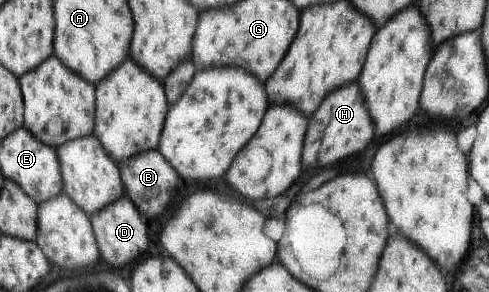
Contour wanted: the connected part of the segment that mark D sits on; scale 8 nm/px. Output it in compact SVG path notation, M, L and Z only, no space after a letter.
M127 196L114 200L112 204L102 208L94 216L89 216L89 219L100 251L102 264L106 260L112 266L124 266L148 248L146 218L138 212L134 203Z

